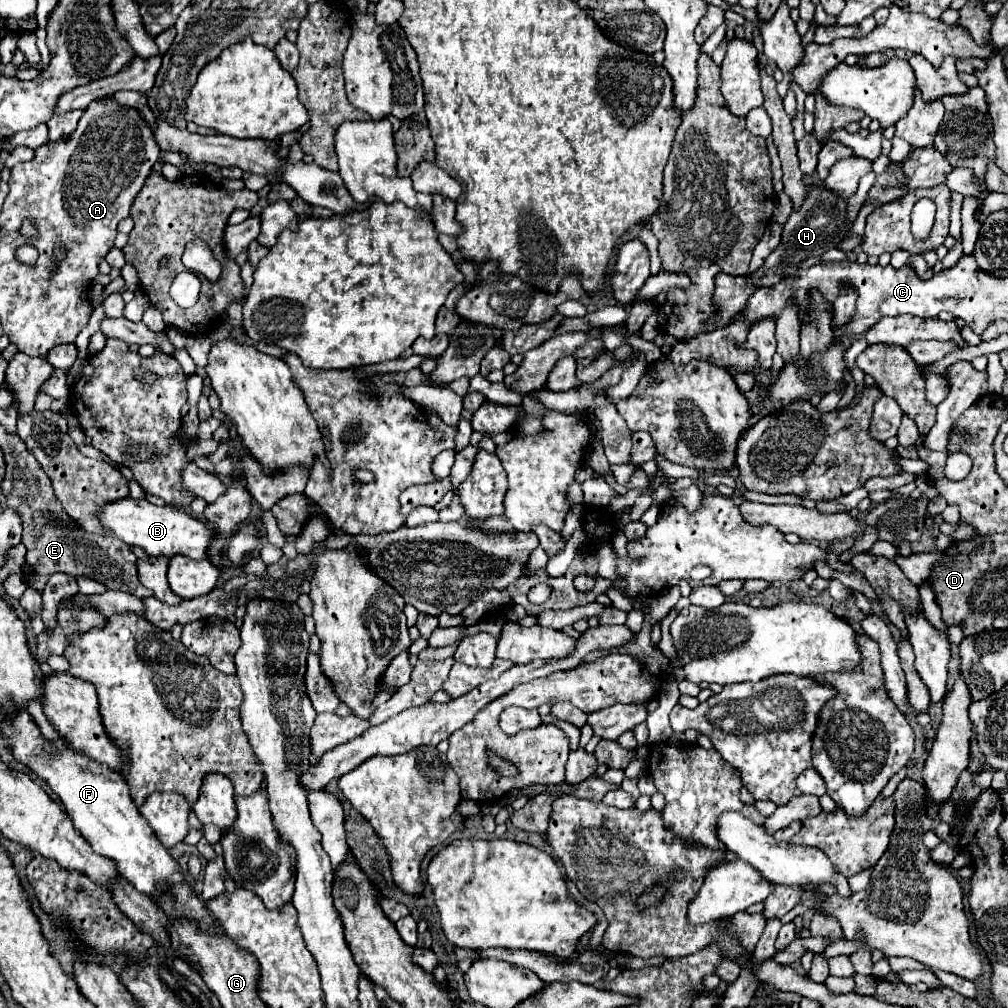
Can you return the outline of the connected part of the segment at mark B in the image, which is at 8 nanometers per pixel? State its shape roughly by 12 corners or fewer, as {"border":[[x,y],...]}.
{"border":[[146,499],[98,509],[102,529],[152,557],[206,559],[212,529]]}

